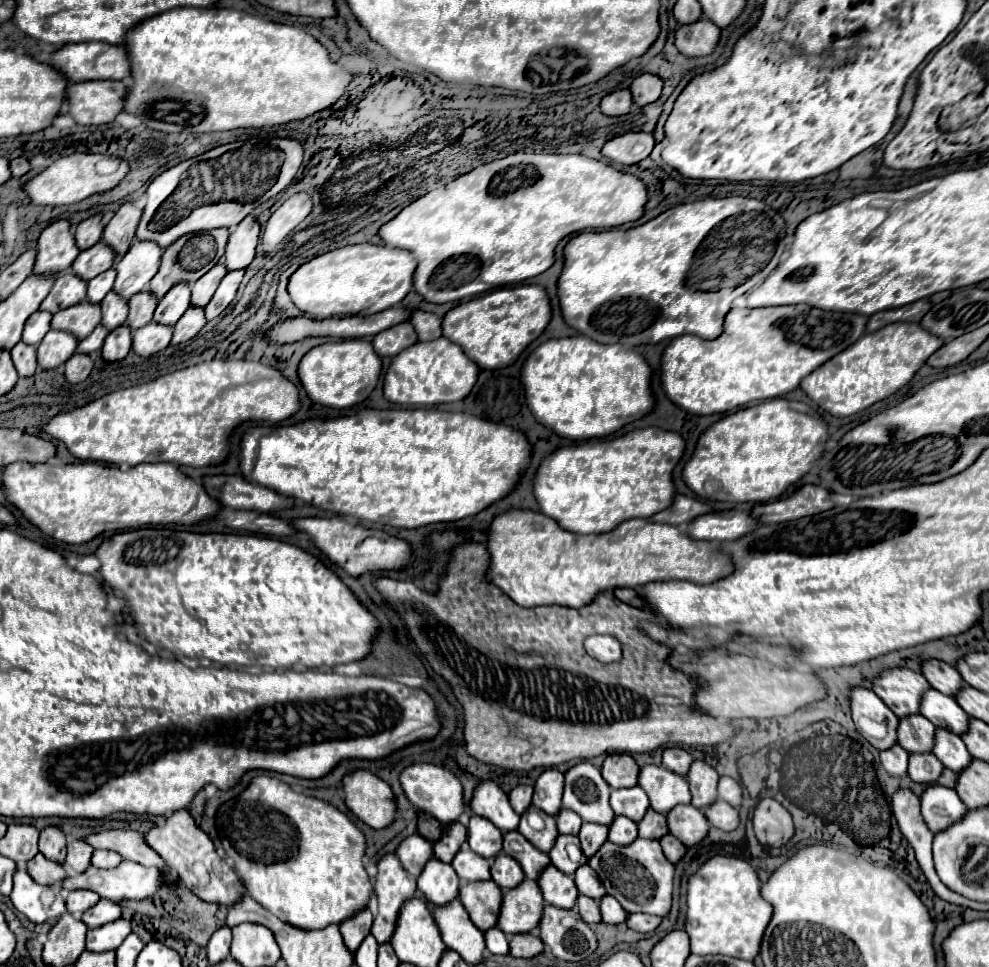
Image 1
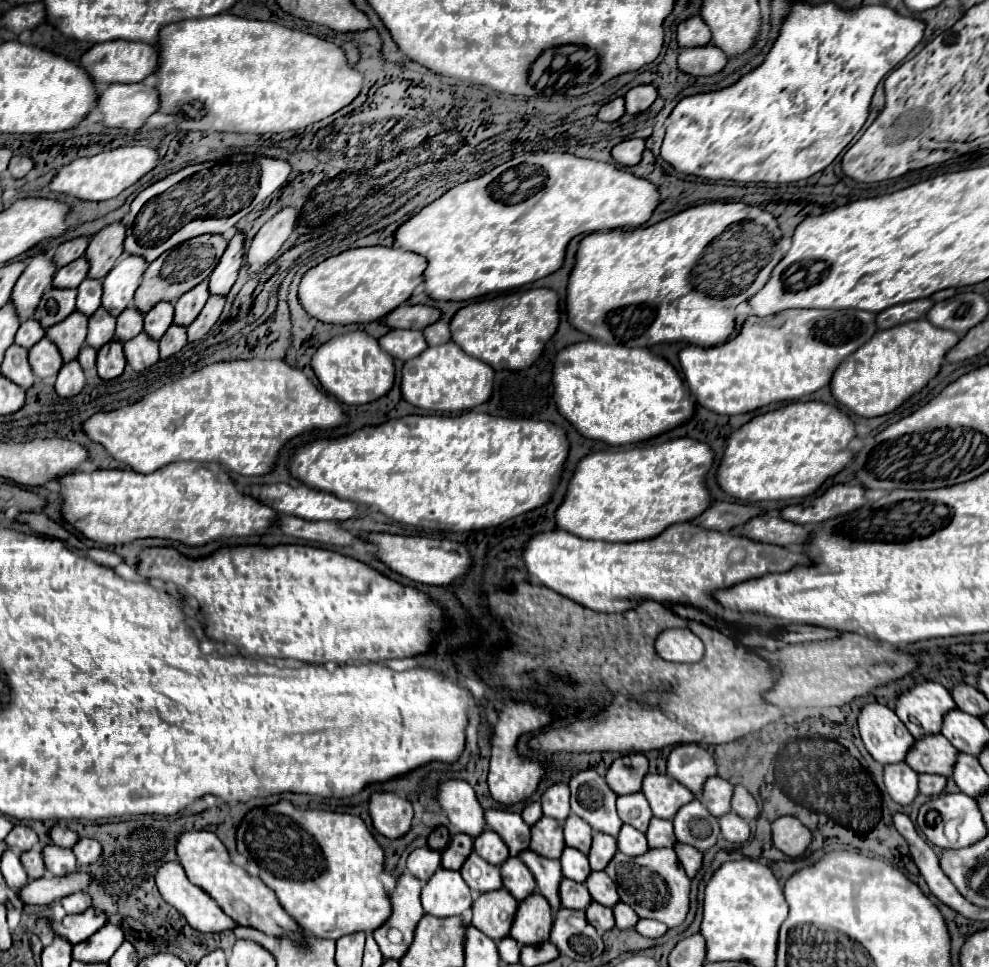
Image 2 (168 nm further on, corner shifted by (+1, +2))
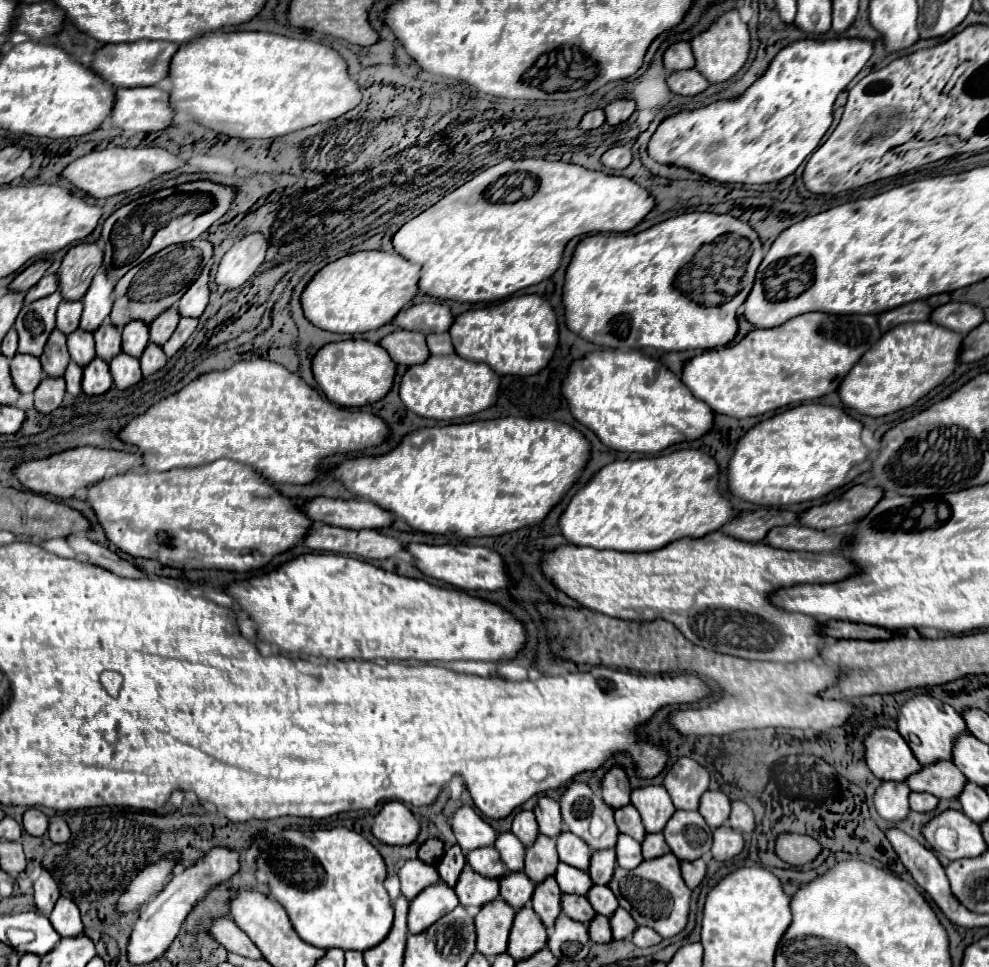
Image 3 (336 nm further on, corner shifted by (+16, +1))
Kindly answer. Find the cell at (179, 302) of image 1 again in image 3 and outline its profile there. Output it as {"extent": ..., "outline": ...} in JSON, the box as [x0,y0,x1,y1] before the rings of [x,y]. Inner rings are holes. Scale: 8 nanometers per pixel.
{"extent":[122,323,148,357],"outline":[[[128,323],[122,329],[122,351],[132,357],[140,357],[148,345],[148,325]]]}

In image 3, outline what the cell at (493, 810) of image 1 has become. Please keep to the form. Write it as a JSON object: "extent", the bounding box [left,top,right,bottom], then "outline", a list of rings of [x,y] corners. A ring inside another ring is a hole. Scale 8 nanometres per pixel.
{"extent":[494,833,526,873],"outline":[[[500,833],[494,847],[498,849],[498,853],[500,853],[500,857],[510,873],[518,873],[524,869],[526,847],[520,843],[520,839],[516,839],[516,835]]]}

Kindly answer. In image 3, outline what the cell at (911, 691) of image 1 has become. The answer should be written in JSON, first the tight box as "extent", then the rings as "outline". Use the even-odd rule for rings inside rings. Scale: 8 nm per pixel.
{"extent":[898,695,968,765],"outline":[[[914,695],[902,705],[898,717],[898,733],[908,741],[908,747],[922,765],[934,765],[938,761],[952,761],[954,741],[968,733],[968,727],[958,711],[950,705],[934,699],[932,695]]]}

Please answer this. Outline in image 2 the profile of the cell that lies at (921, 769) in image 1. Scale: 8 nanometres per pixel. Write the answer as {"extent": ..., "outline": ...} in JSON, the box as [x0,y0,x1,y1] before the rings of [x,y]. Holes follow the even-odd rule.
{"extent":[919,774,947,796],"outline":[[[919,774],[919,792],[925,796],[937,796],[943,792],[947,778],[943,774]]]}

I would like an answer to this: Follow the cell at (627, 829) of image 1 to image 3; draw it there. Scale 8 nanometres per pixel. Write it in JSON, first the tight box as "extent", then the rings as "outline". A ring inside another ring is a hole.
{"extent":[616,835,644,869],"outline":[[[620,835],[616,843],[616,855],[618,855],[618,865],[624,869],[636,869],[644,861],[640,843],[628,839],[628,835]]]}

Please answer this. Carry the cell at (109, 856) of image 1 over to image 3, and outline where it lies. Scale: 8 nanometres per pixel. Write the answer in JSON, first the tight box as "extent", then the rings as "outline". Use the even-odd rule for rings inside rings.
{"extent":[48,817,70,843],"outline":[[[56,817],[56,819],[50,821],[48,835],[50,835],[50,839],[52,839],[54,843],[64,843],[64,839],[68,839],[68,835],[70,835],[70,829],[68,829],[68,825],[66,825],[64,819]]]}

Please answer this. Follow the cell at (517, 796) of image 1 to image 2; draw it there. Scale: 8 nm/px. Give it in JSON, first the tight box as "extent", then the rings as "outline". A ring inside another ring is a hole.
{"extent":[521,802,543,826],"outline":[[[527,802],[525,808],[523,808],[523,812],[521,812],[521,816],[523,816],[523,820],[525,820],[529,826],[533,826],[533,824],[543,816],[541,804],[539,804],[539,802]]]}

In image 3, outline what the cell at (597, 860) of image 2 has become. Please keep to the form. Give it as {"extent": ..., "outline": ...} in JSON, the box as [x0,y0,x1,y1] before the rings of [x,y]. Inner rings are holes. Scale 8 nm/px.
{"extent":[588,849,616,885],"outline":[[[604,849],[596,851],[592,855],[592,863],[588,869],[588,875],[596,885],[608,885],[612,881],[612,873],[616,867],[616,851],[614,849]]]}

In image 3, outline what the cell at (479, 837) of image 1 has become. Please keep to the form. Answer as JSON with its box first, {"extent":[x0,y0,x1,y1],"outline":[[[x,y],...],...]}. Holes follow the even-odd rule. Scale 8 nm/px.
{"extent":[466,847,506,879],"outline":[[[482,847],[478,851],[470,851],[466,859],[468,859],[468,865],[484,877],[502,879],[506,875],[504,863],[502,863],[502,859],[494,847]]]}

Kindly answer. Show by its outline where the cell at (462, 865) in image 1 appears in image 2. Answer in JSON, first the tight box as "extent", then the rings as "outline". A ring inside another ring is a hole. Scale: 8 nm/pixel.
{"extent":[461,852,501,892],"outline":[[[475,852],[469,854],[467,862],[461,866],[461,876],[467,882],[467,886],[475,892],[491,892],[491,890],[499,890],[501,884],[501,874],[497,866],[491,866],[489,862],[485,862],[483,858],[479,858]]]}

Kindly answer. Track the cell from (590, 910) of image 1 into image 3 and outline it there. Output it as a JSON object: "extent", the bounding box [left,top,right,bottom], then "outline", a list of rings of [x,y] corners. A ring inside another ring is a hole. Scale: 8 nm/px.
{"extent":[588,915,612,943],"outline":[[[596,915],[596,919],[592,919],[592,923],[588,925],[590,931],[590,939],[594,943],[610,943],[612,941],[612,931],[610,931],[610,919]]]}

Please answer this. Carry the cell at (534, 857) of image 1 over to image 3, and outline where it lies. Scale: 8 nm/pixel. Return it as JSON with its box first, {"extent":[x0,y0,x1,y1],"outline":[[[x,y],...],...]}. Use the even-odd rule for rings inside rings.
{"extent":[532,877,562,929],"outline":[[[554,877],[536,885],[536,891],[532,895],[532,907],[548,929],[554,927],[556,917],[562,913],[560,901],[562,901],[562,891]]]}

